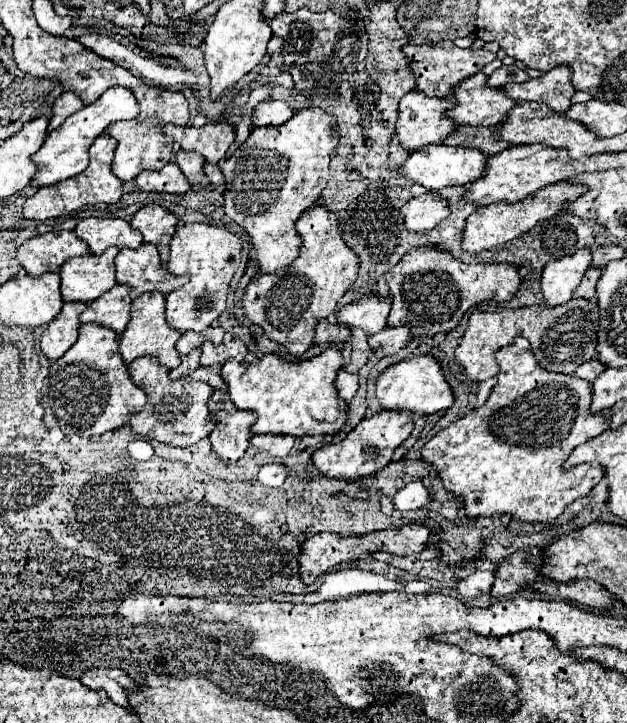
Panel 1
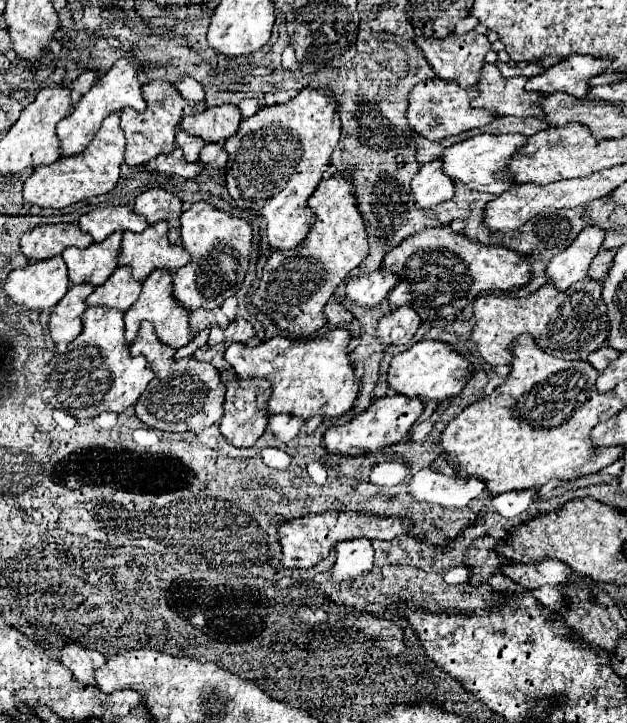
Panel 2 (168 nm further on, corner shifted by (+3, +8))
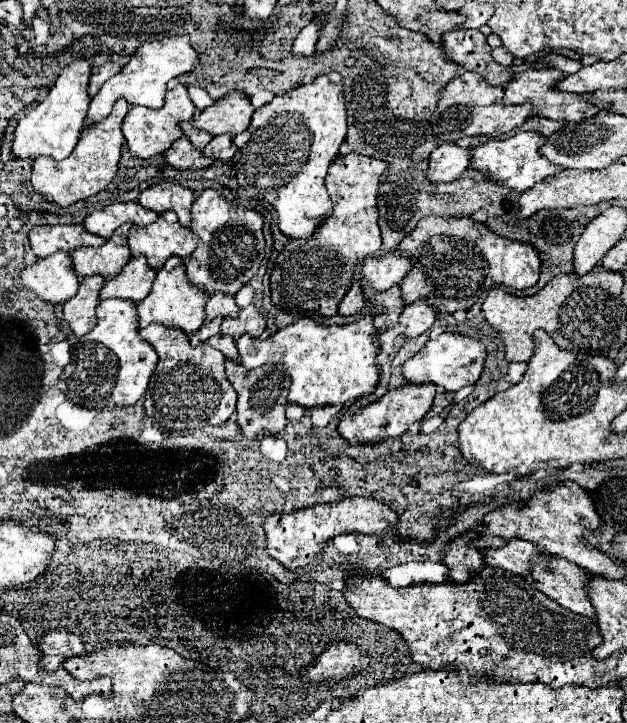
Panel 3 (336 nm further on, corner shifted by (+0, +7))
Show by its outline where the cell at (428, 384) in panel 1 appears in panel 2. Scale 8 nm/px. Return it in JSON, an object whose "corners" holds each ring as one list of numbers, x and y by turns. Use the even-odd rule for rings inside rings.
{"corners":[[420,341,408,351,392,357,386,381,390,389,406,397,416,397,420,401,444,401,456,397,464,389,470,373,472,365,460,353,456,353,454,347,442,341]]}

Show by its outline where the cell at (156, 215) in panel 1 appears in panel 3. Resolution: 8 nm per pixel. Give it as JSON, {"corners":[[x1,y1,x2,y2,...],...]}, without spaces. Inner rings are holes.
{"corners":[[159,182,149,186,147,190,143,190,139,194,139,202,145,208,155,210,157,214,165,212,165,210,175,210,179,216,179,224,181,226,189,226,191,224,191,216,189,216,189,208,195,200,195,194,179,184,173,182]]}

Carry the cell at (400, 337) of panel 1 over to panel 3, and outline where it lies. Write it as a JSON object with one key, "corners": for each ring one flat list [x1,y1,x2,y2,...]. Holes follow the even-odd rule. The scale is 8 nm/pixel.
{"corners":[[417,300,417,304,407,304,399,316,399,324,405,326,405,338,415,338,429,330,437,318,437,312,425,304,425,300]]}

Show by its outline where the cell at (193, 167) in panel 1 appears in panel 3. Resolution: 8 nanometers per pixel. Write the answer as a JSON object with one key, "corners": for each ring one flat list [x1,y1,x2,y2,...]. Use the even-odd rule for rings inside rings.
{"corners":[[193,120,183,122,183,124,181,124,181,128,183,128,183,134,185,134,185,136,191,140,191,144,193,144,197,150,203,150,203,148,205,148,205,144,209,144,209,140,213,138,211,134,205,134,203,130,195,128]]}

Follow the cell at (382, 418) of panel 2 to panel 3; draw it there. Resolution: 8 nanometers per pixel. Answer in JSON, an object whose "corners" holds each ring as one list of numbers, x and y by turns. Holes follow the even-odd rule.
{"corners":[[405,384,401,388,389,390,377,402,361,408,359,412,345,416,339,422,337,430,345,440,353,444,373,444,387,438,397,438,403,432,407,432,413,422,419,422,431,410,433,398,435,398,435,384]]}

